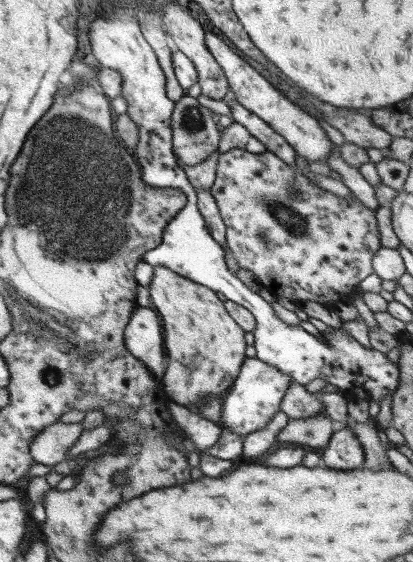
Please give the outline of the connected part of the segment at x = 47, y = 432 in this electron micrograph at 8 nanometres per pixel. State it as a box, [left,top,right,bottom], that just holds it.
[29,420,83,466]

